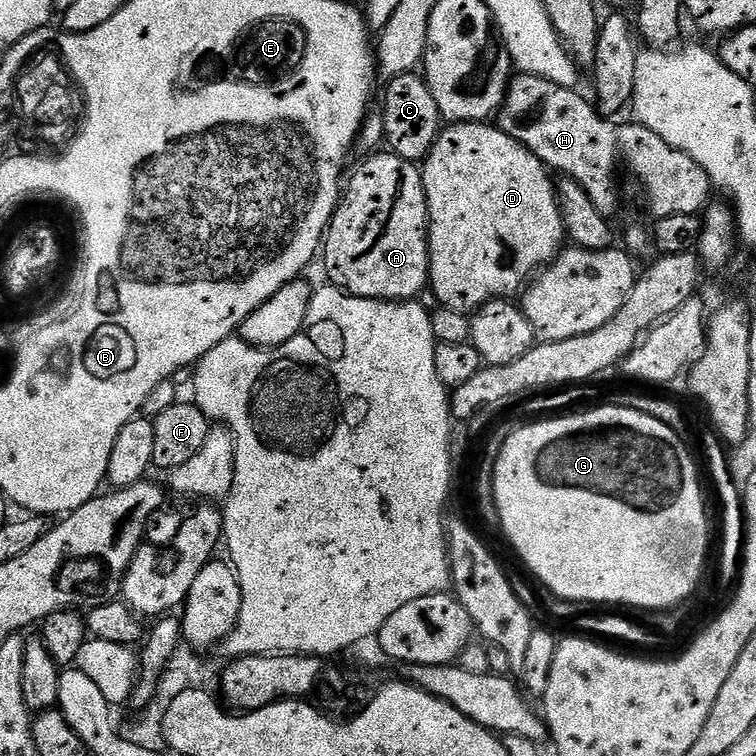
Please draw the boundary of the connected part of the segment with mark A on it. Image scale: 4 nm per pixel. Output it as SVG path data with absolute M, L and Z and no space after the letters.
M380 150L364 158L356 168L352 177L347 177L342 188L342 199L336 205L332 220L322 241L322 260L324 256L324 272L328 275L327 283L349 292L352 296L361 296L367 300L394 300L397 302L412 302L420 293L429 287L428 282L428 203L424 193L424 178L421 169L413 161L396 156L390 150Z

